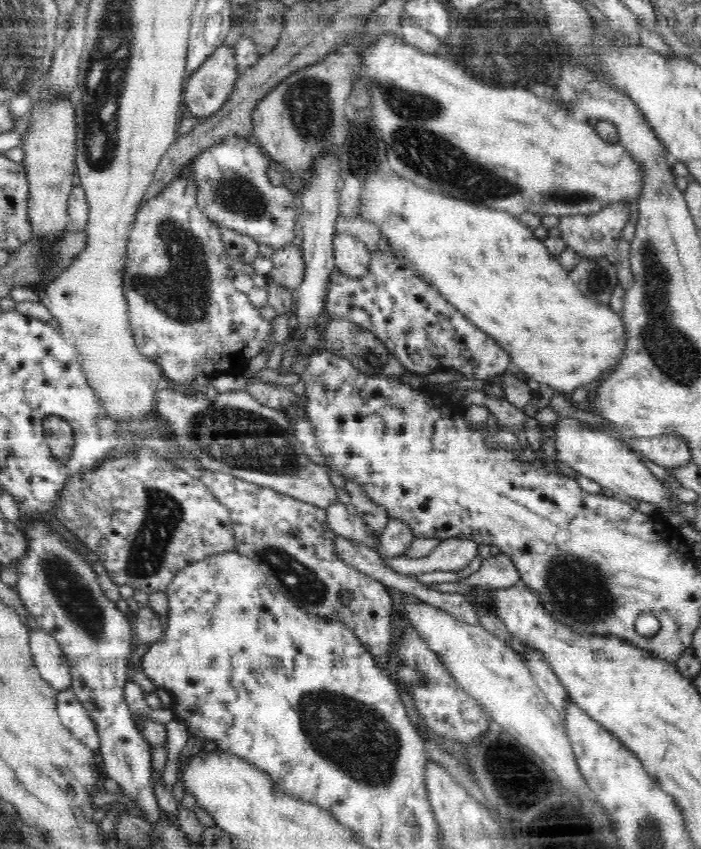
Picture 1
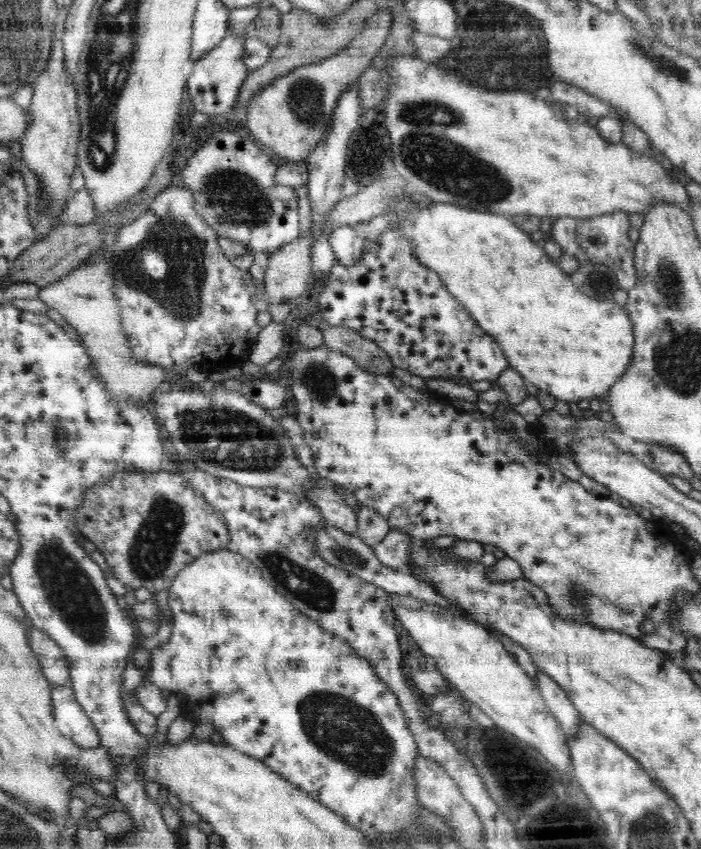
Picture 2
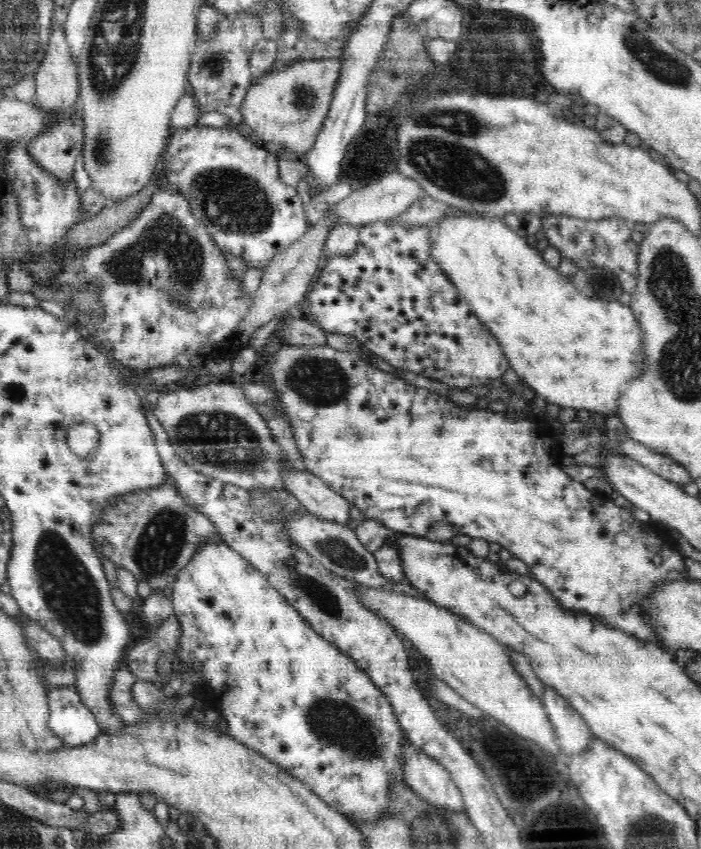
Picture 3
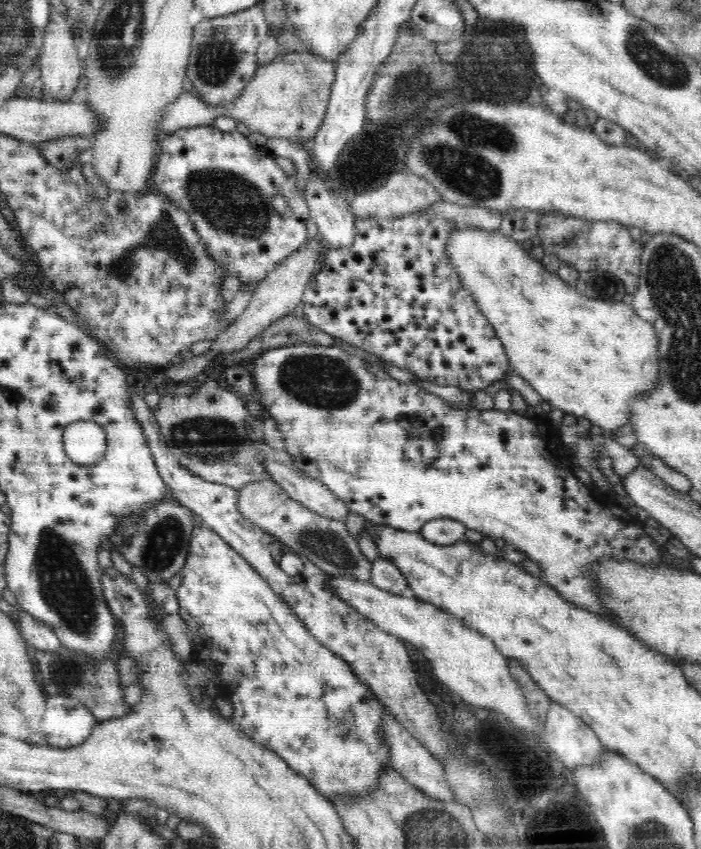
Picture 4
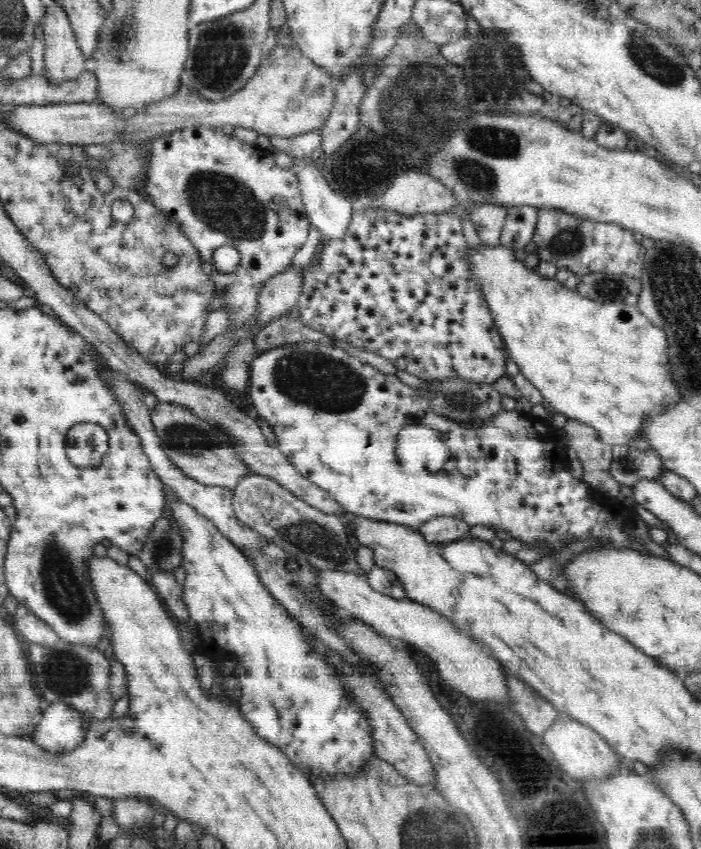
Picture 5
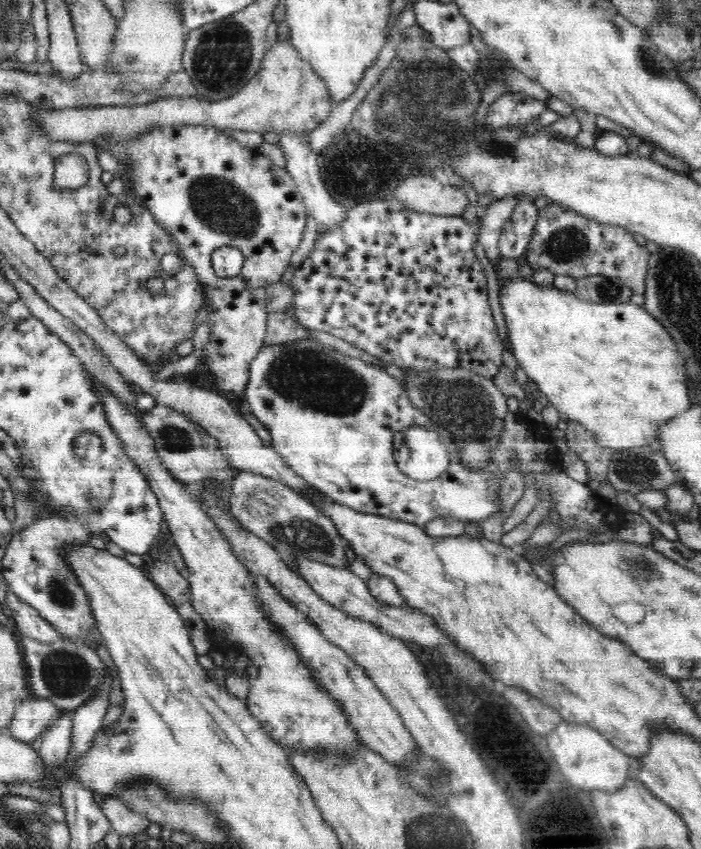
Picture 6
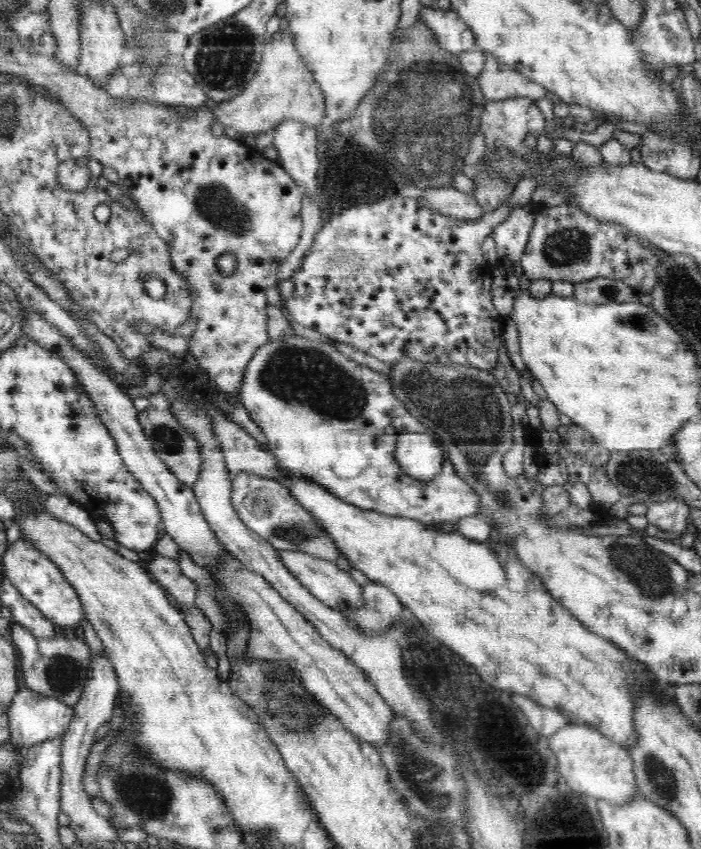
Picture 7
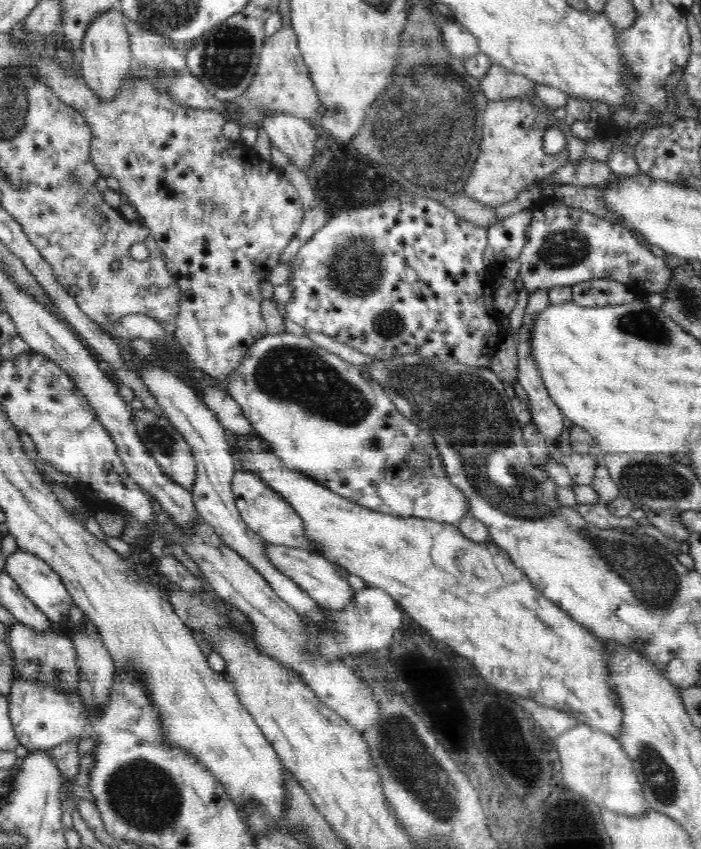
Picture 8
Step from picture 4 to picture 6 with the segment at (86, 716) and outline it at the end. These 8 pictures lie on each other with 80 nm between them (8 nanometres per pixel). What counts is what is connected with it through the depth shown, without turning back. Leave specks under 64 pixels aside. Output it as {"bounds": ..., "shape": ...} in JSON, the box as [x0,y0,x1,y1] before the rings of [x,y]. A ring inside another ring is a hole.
{"bounds":[32,711,72,769],"shape":[[[64,711],[53,725],[32,742],[44,767],[57,769],[68,759],[72,748],[72,711]]]}

